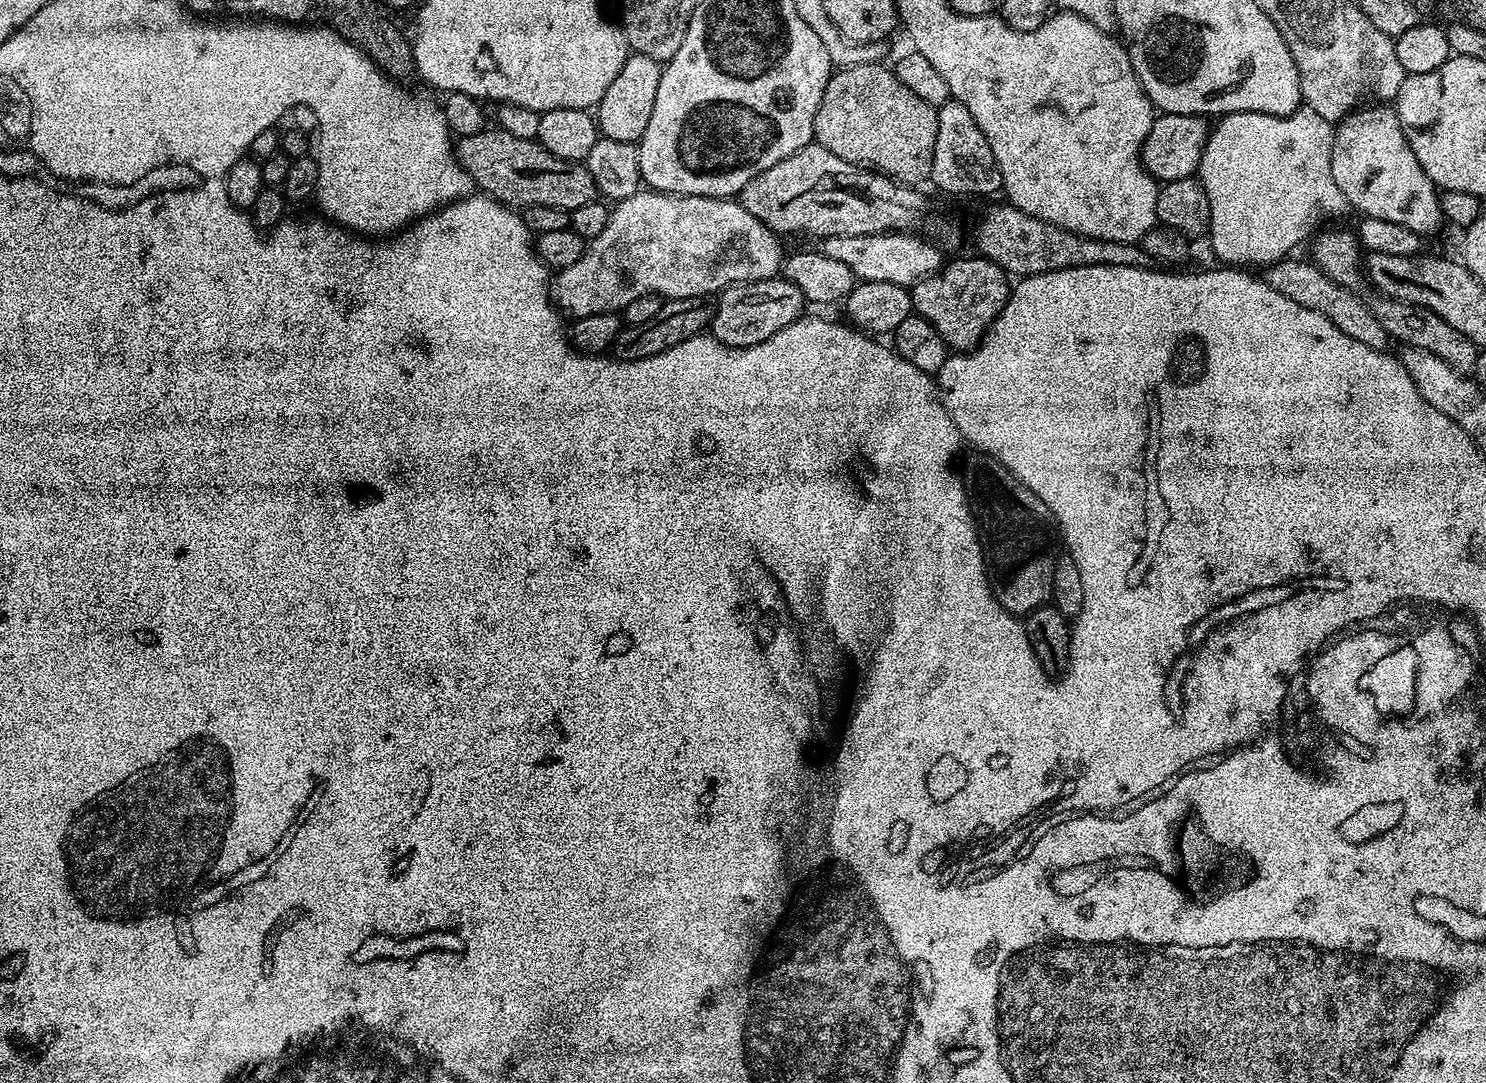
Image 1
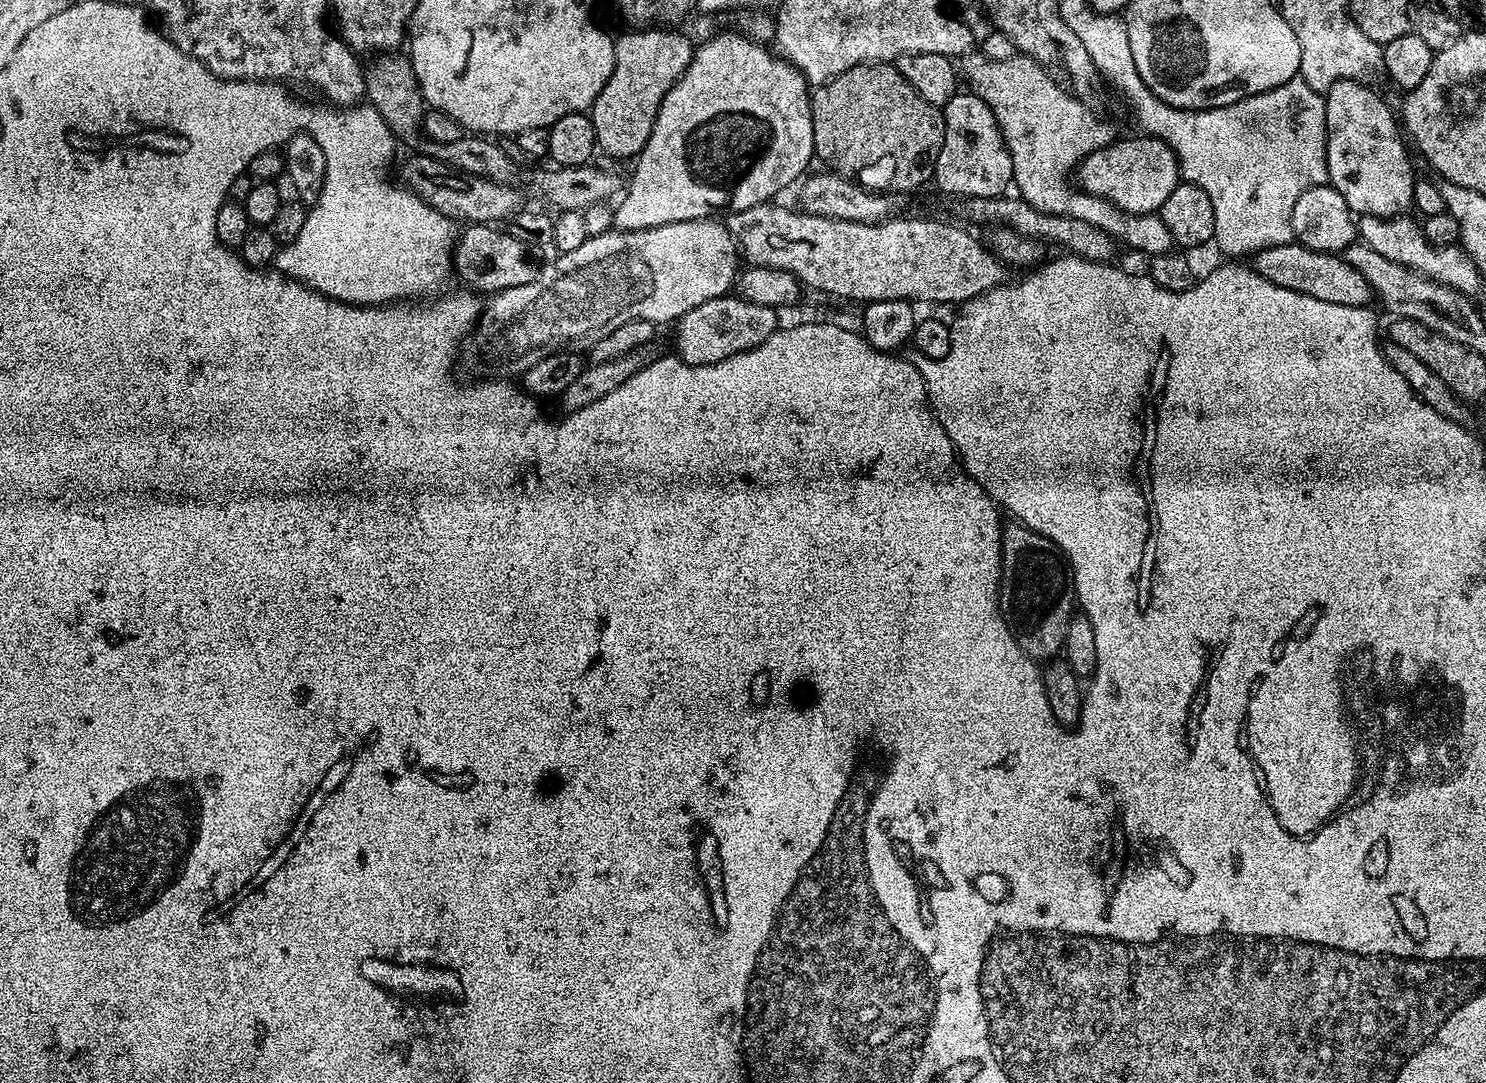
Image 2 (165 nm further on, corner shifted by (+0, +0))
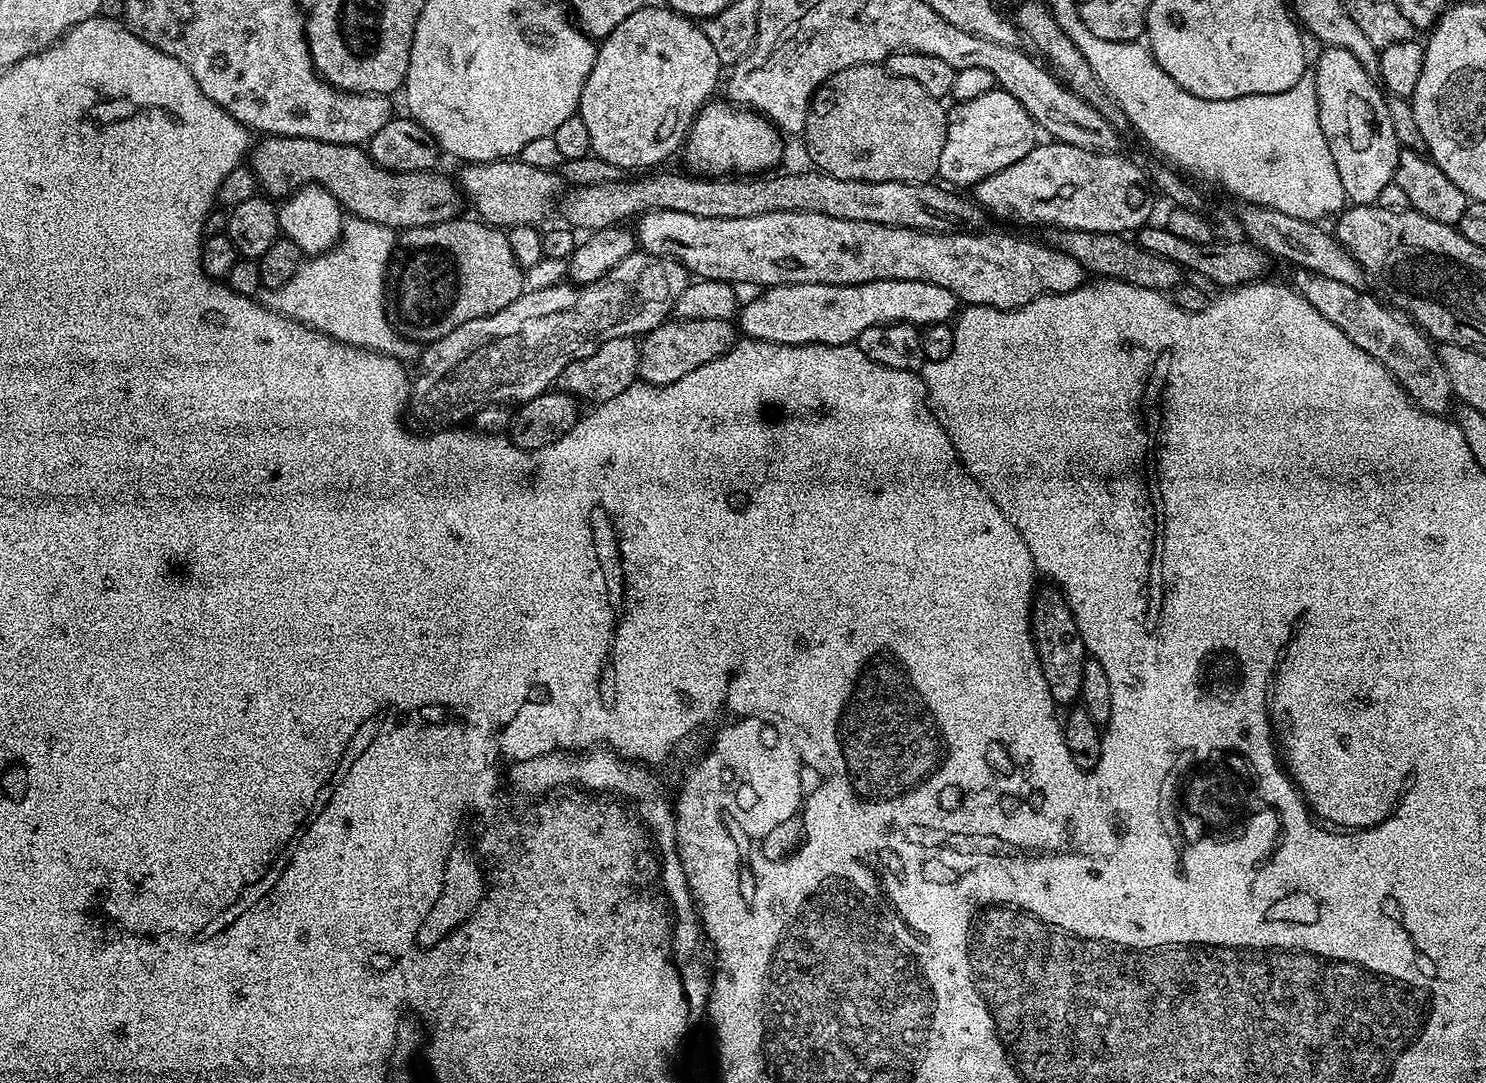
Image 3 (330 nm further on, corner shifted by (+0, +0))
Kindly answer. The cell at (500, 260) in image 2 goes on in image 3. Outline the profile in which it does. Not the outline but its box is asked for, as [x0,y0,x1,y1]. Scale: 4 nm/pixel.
[386,218,526,342]

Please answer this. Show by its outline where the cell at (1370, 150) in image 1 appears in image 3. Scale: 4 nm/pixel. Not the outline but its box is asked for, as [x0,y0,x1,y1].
[1314,47,1402,205]

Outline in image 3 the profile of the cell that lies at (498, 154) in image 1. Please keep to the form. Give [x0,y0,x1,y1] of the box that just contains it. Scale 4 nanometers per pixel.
[250,135,462,230]

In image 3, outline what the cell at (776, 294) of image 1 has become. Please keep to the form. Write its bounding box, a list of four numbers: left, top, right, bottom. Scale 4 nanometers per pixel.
[639,318,738,384]

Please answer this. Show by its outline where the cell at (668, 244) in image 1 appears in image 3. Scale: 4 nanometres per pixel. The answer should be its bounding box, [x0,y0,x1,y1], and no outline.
[410,250,690,426]

